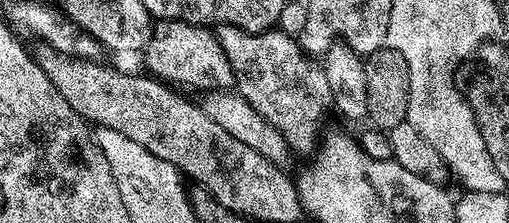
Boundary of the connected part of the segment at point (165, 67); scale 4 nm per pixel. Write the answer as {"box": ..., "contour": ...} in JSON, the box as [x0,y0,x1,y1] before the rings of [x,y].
{"box":[141,21,234,92],"contour":[[[156,21],[141,54],[144,64],[147,65],[146,73],[183,92],[210,92],[230,87],[234,81],[231,65],[224,56],[216,35],[214,38],[211,34],[214,33],[210,29],[193,26],[189,22]]]}

